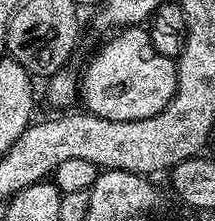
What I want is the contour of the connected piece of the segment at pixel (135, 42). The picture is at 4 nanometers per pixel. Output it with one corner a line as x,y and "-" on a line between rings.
126,27
114,37
94,58
90,66
80,73
80,101
85,112
104,119
135,121
148,119
174,98
178,86
178,66
175,58
160,55
150,44
150,35
142,27

